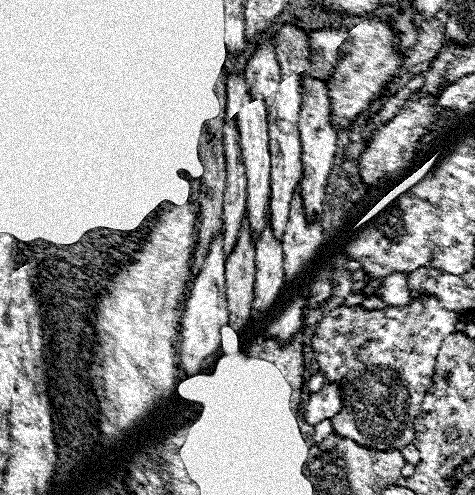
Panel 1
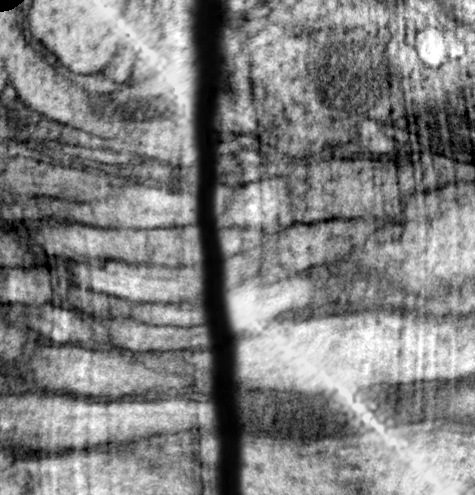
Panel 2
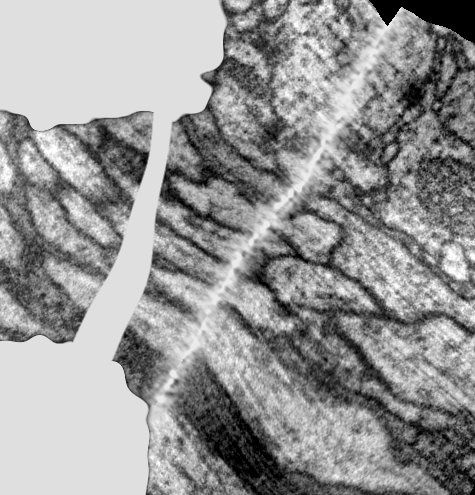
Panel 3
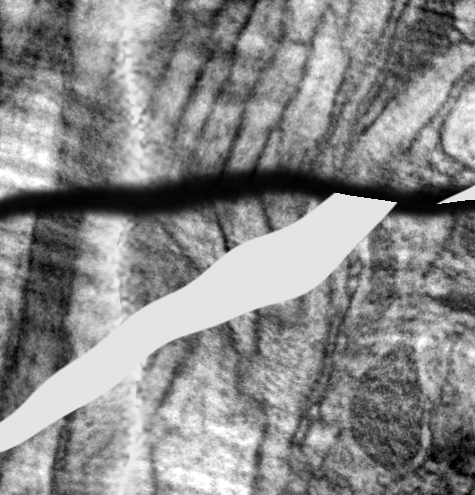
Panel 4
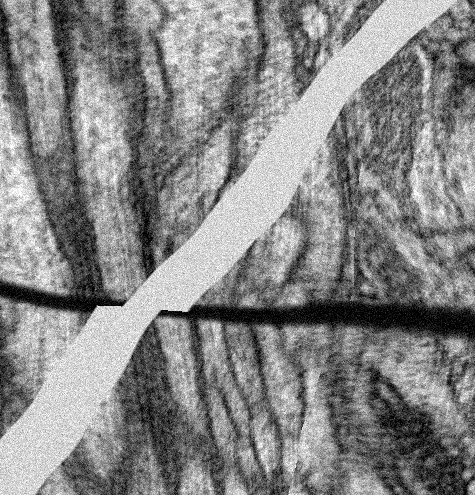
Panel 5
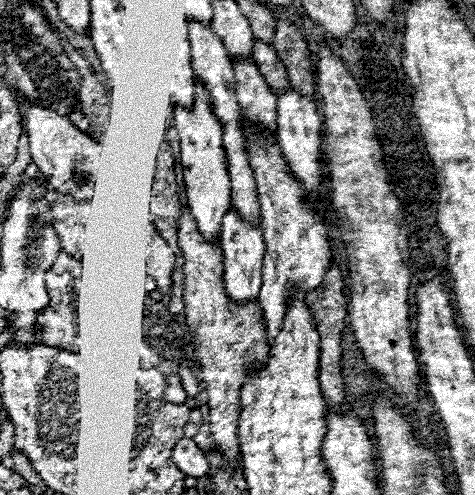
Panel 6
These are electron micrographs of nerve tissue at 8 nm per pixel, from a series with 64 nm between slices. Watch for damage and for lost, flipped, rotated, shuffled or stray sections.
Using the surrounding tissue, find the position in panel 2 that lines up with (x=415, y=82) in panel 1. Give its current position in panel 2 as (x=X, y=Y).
(x=51, y=147)

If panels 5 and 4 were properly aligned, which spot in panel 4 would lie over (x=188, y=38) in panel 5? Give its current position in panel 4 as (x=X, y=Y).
(x=194, y=410)

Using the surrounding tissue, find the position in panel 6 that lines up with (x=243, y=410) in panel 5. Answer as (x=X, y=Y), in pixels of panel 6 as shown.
(x=267, y=75)

